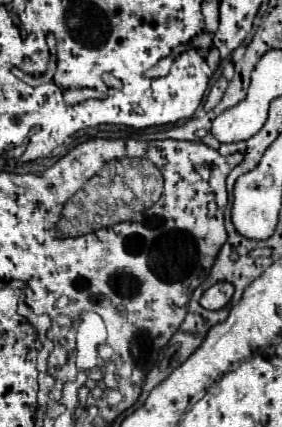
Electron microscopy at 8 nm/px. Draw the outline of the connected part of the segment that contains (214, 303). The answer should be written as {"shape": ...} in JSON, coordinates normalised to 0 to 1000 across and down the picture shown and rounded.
{"shape":[[[784,658],[720,686],[706,710],[741,728],[770,728],[770,724],[791,724],[819,705],[819,696],[826,696],[826,667],[805,658]]]}

